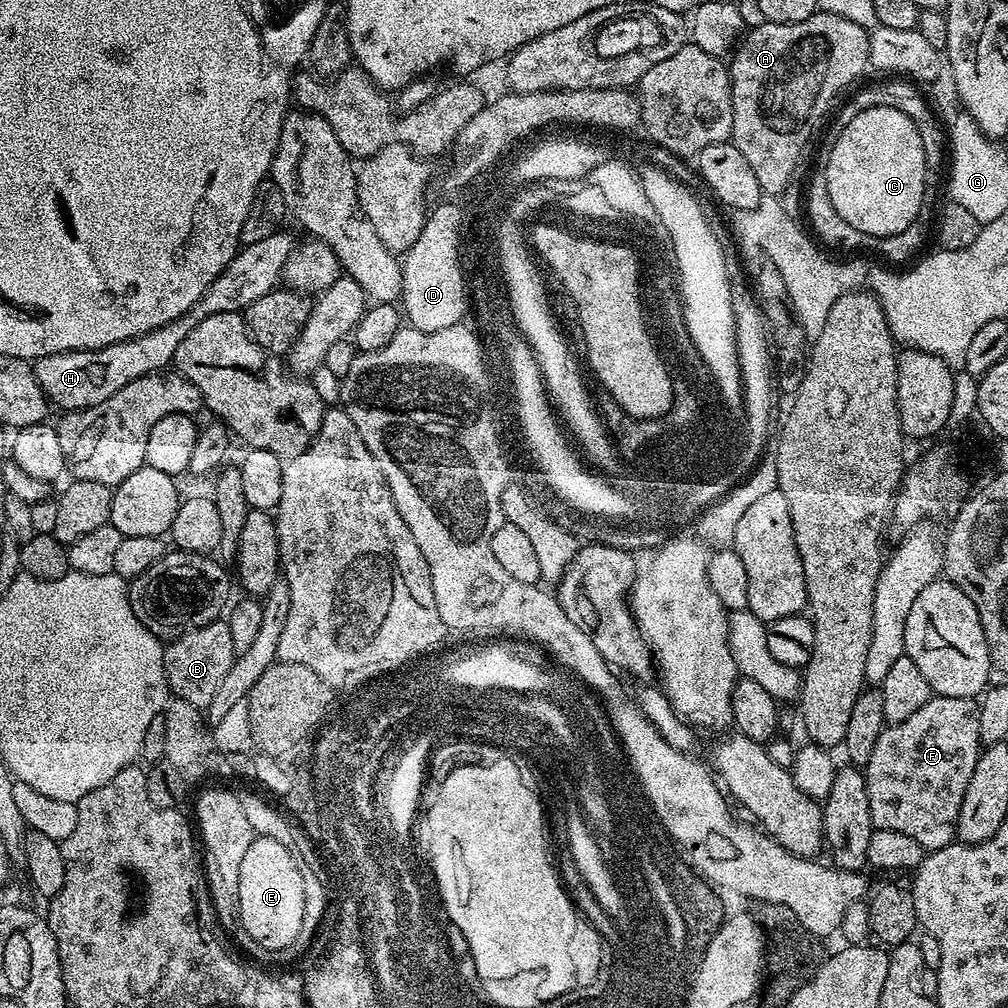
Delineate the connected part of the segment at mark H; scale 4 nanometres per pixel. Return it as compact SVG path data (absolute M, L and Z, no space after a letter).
M287 230L270 234L270 238L262 238L262 242L243 245L235 258L228 263L226 270L218 274L218 278L185 316L126 342L104 344L101 348L85 348L75 352L46 354L34 361L36 381L42 386L49 401L55 407L57 404L64 412L77 412L83 408L98 406L98 402L106 402L106 398L114 398L114 394L118 394L118 390L122 390L126 382L134 382L134 378L167 369L172 364L182 338L186 338L186 334L190 334L190 330L194 330L194 326L202 322L202 318L223 312L243 313L250 302L258 302L262 294L270 294L281 283L284 267L293 247L294 241Z

